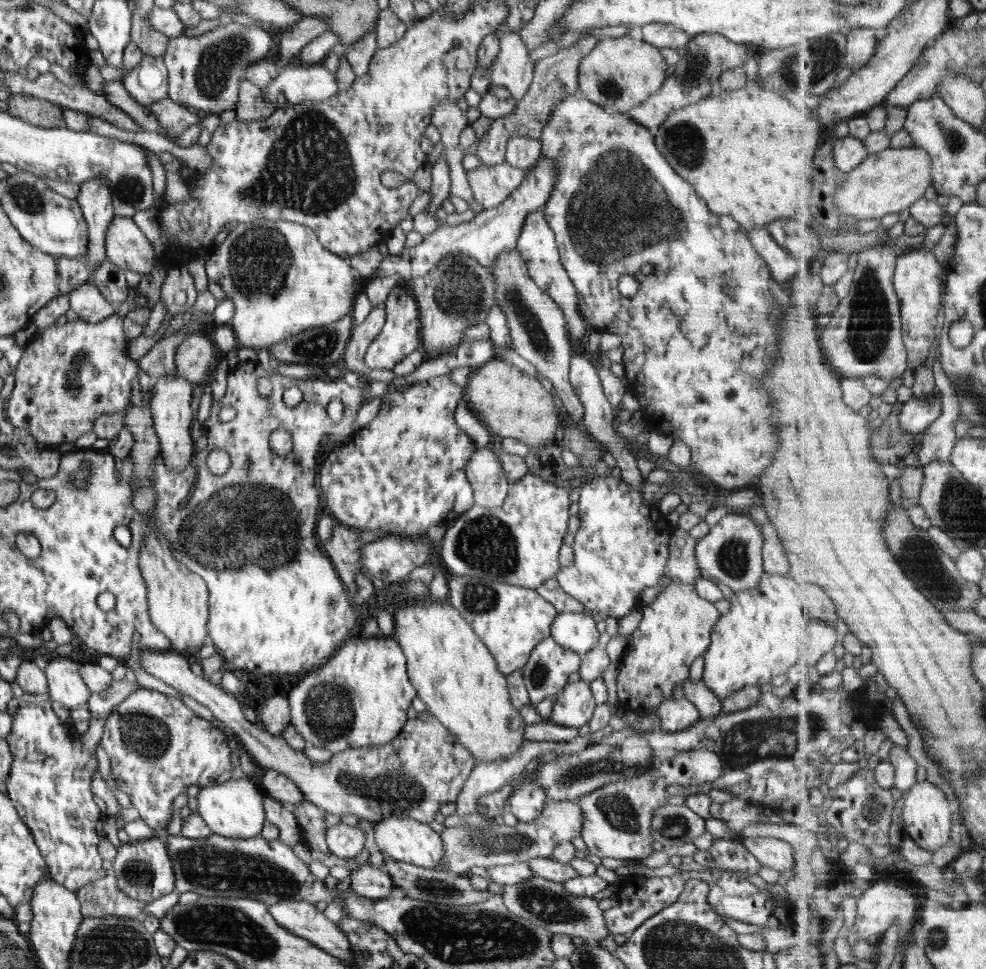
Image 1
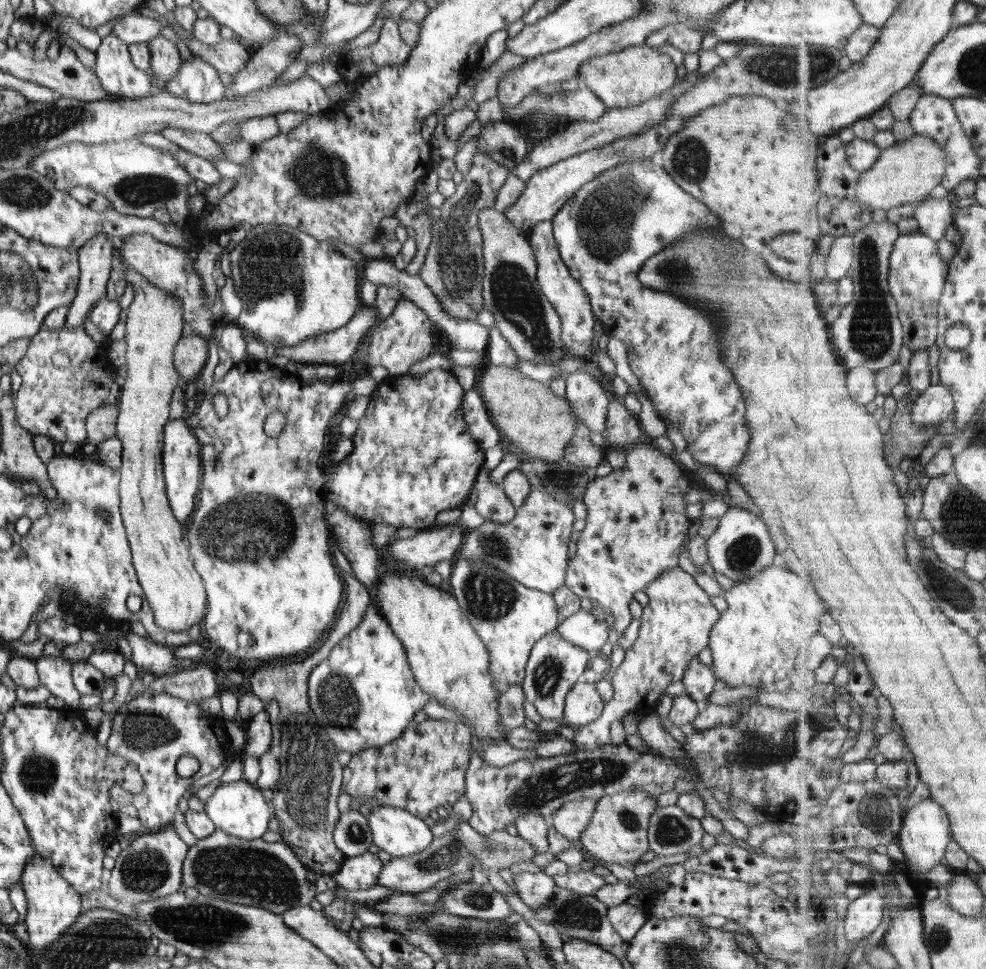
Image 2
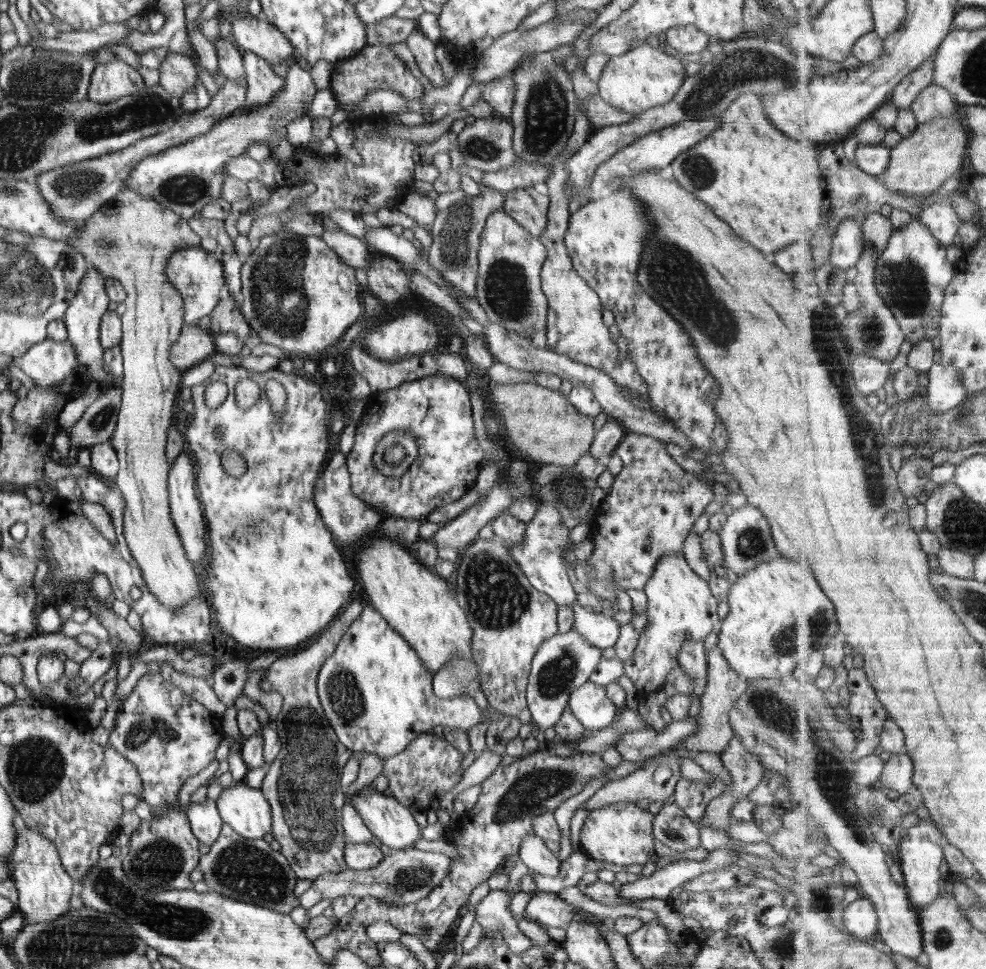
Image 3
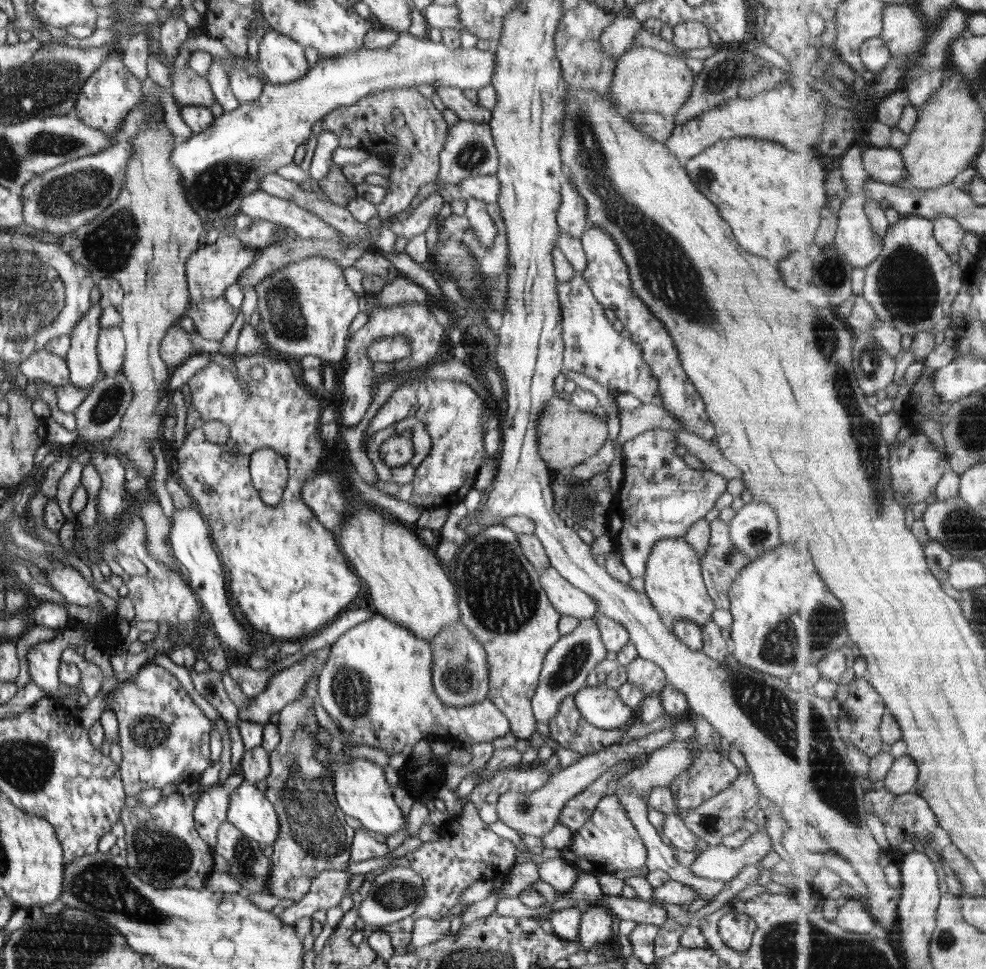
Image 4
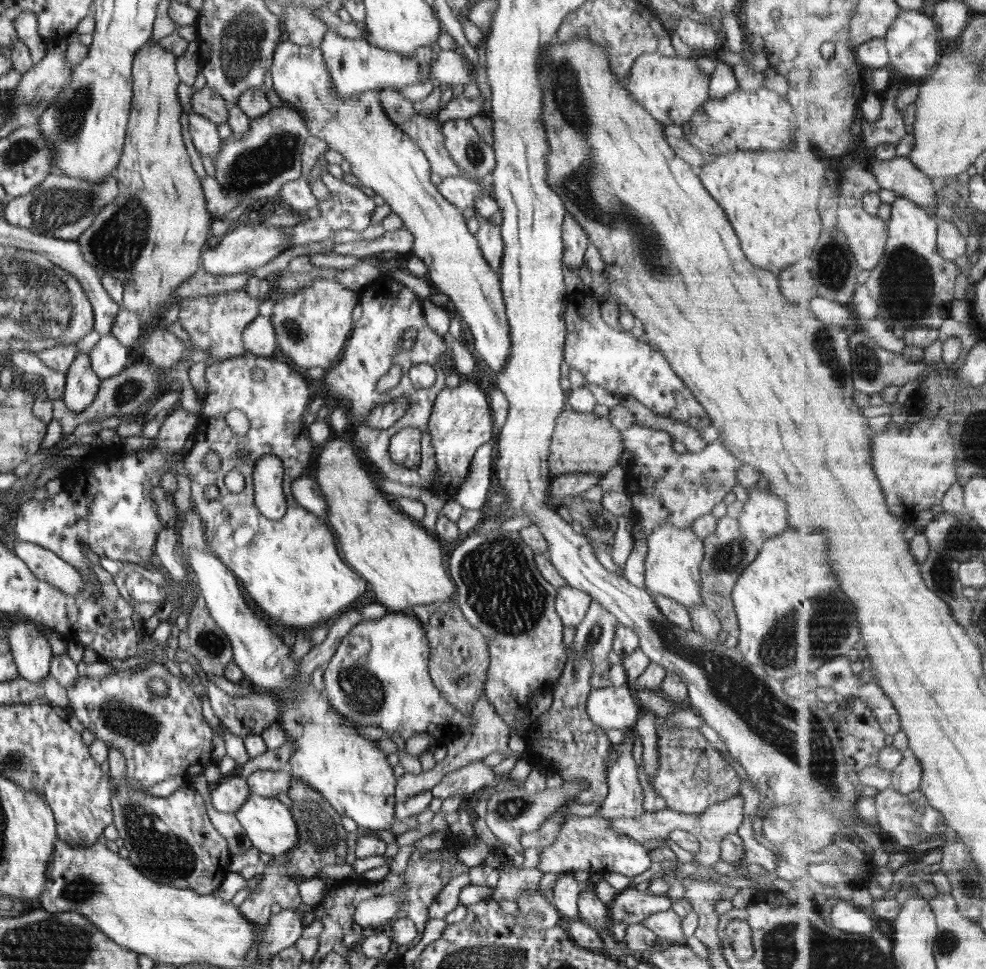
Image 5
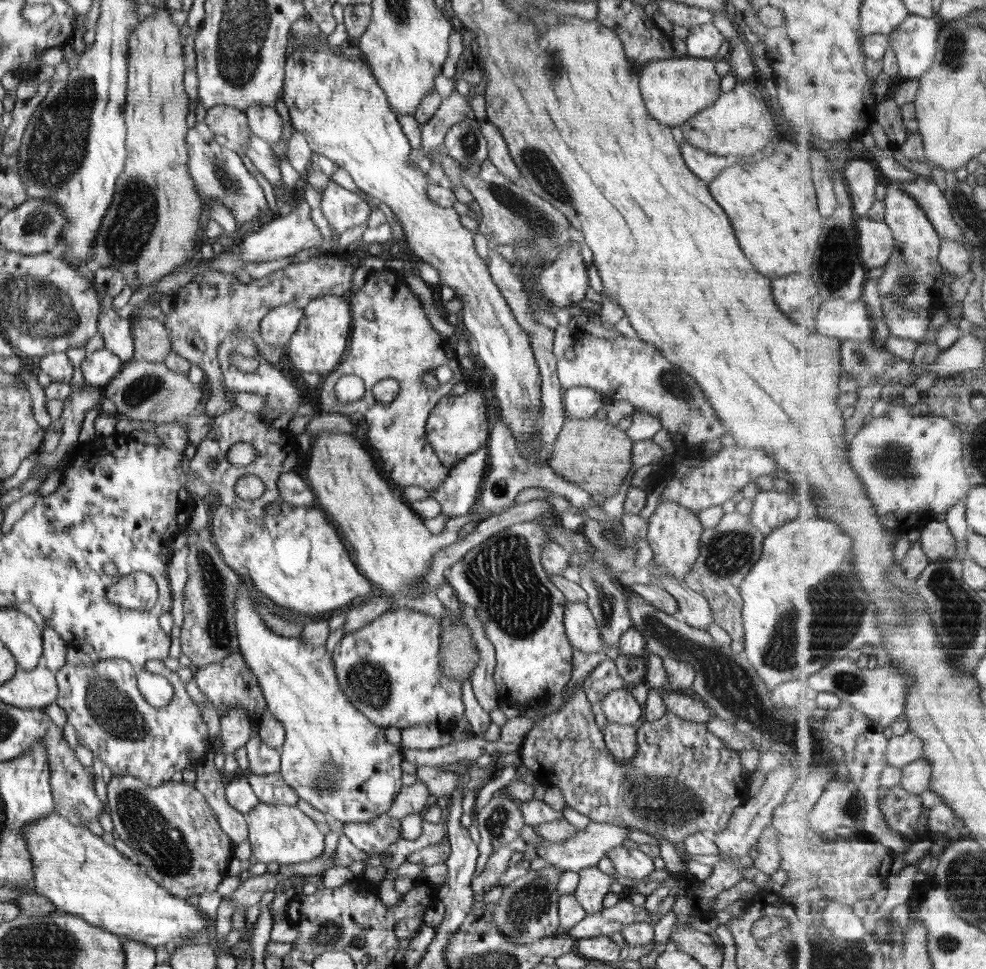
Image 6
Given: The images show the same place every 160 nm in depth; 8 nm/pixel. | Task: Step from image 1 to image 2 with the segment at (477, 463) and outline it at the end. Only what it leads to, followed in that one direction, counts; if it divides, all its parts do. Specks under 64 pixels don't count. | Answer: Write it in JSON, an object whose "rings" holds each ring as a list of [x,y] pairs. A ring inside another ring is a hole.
{"rings":[[[482,466],[479,470],[473,488],[477,490],[474,506],[485,519],[506,524],[514,518],[516,508],[506,496],[503,483],[495,483],[486,467]]]}

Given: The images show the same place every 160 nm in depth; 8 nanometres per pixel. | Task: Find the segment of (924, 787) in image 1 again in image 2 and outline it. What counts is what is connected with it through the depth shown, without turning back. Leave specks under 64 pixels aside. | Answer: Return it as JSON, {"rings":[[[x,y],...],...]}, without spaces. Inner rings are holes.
{"rings":[[[932,796],[919,802],[906,813],[902,840],[899,844],[906,854],[910,869],[914,869],[920,879],[916,886],[922,887],[922,881],[927,879],[925,874],[947,858],[950,845],[956,839],[950,821],[951,814],[948,809]]]}

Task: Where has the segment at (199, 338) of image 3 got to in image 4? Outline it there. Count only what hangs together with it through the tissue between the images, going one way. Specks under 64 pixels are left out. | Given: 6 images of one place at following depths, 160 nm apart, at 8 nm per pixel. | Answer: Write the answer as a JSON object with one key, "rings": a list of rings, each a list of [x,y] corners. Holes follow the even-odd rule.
{"rings":[[[179,324],[171,326],[164,335],[160,347],[160,356],[164,362],[174,369],[193,356],[193,343],[190,334]]]}

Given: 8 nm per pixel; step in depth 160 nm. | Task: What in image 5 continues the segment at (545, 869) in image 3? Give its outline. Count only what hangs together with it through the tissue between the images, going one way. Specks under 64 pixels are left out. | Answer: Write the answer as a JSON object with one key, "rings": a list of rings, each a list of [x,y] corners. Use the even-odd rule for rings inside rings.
{"rings":[[[557,873],[557,879],[553,886],[552,904],[559,910],[560,916],[578,918],[577,902],[581,893],[580,883],[575,874]]]}

